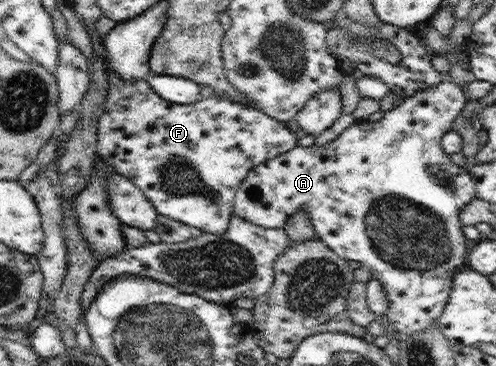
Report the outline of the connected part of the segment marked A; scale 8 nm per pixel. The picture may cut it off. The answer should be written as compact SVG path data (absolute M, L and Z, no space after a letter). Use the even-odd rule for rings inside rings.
M443 79L436 86L419 90L411 97L404 98L395 109L384 112L383 118L378 121L370 122L368 119L357 121L331 143L326 143L326 145L315 143L307 148L297 145L273 159L258 163L249 170L247 177L243 179L242 185L235 195L234 216L241 217L263 228L281 229L284 228L287 219L291 219L299 211L305 211L311 219L316 236L324 241L329 249L342 259L359 263L361 267L371 271L373 278L378 279L383 284L390 301L388 312L385 315L387 321L389 321L388 335L395 335L401 341L415 335L417 331L427 331L433 323L438 323L439 315L445 309L453 287L454 273L466 266L468 258L467 238L463 232L460 214L463 207L478 199L475 195L475 183L473 183L474 179L469 172L464 171L460 165L455 165L451 161L449 154L443 151L441 145L442 137L456 126L455 119L459 117L466 101L463 90L457 83Z

